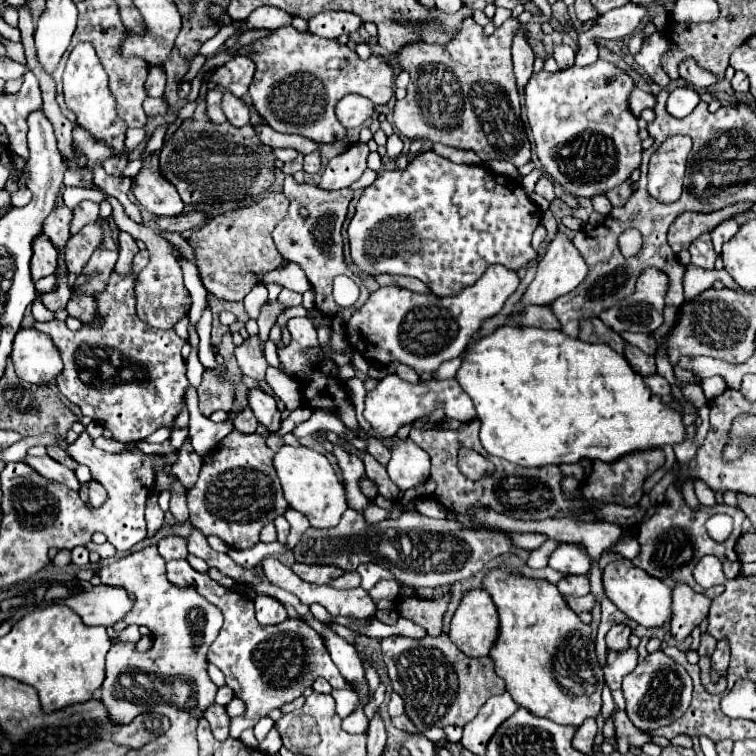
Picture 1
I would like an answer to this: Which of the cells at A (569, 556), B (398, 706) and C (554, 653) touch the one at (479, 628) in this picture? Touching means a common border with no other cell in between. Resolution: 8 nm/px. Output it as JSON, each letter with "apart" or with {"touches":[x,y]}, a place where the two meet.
{"A":"apart","B":"apart","C":{"touches":[498,618]}}

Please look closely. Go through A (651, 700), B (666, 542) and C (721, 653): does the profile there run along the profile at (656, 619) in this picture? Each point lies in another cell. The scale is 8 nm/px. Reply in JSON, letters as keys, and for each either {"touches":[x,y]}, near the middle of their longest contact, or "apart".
{"A":"apart","B":{"touches":[647,573]},"C":"apart"}

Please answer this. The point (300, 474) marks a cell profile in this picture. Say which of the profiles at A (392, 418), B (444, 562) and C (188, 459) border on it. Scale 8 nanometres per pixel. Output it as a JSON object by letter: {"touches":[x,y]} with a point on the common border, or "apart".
{"A":"apart","B":{"touches":[331,527]},"C":"apart"}

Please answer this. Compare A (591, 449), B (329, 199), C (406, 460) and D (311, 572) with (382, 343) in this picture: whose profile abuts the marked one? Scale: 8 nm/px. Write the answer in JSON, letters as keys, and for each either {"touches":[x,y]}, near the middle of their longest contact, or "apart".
{"A":{"touches":[468,344]},"B":{"touches":[357,308]},"C":"apart","D":"apart"}

